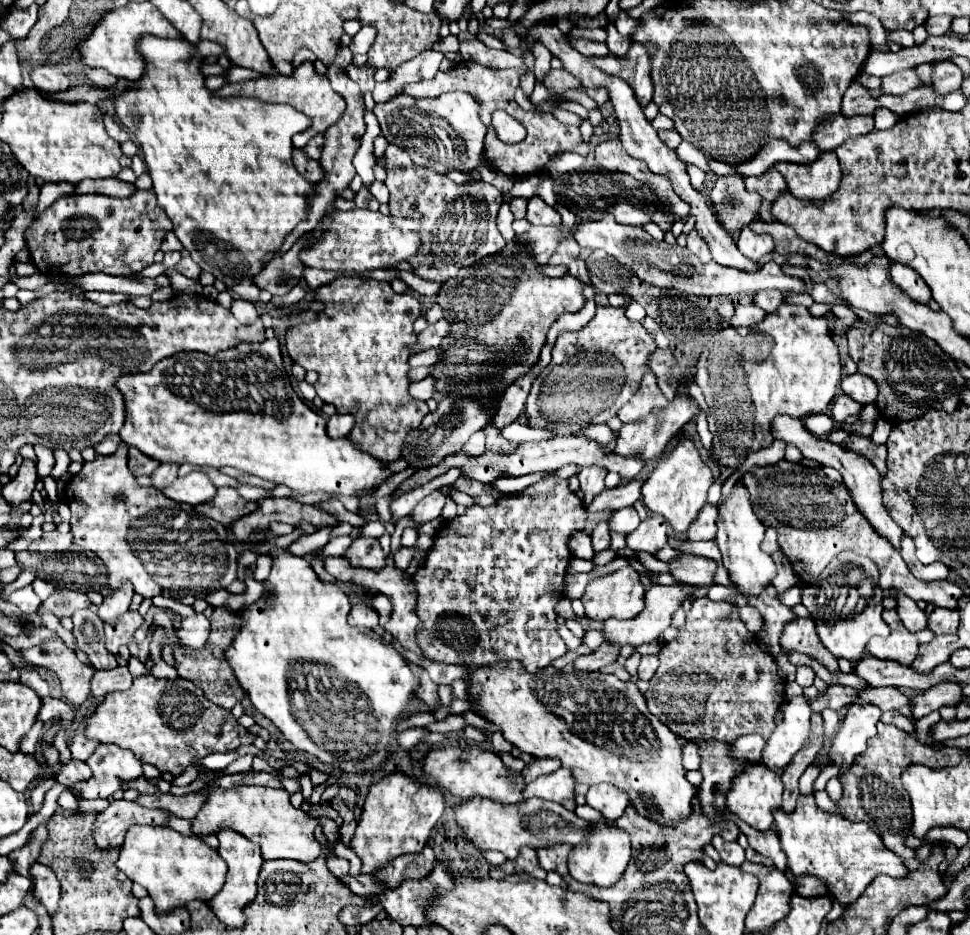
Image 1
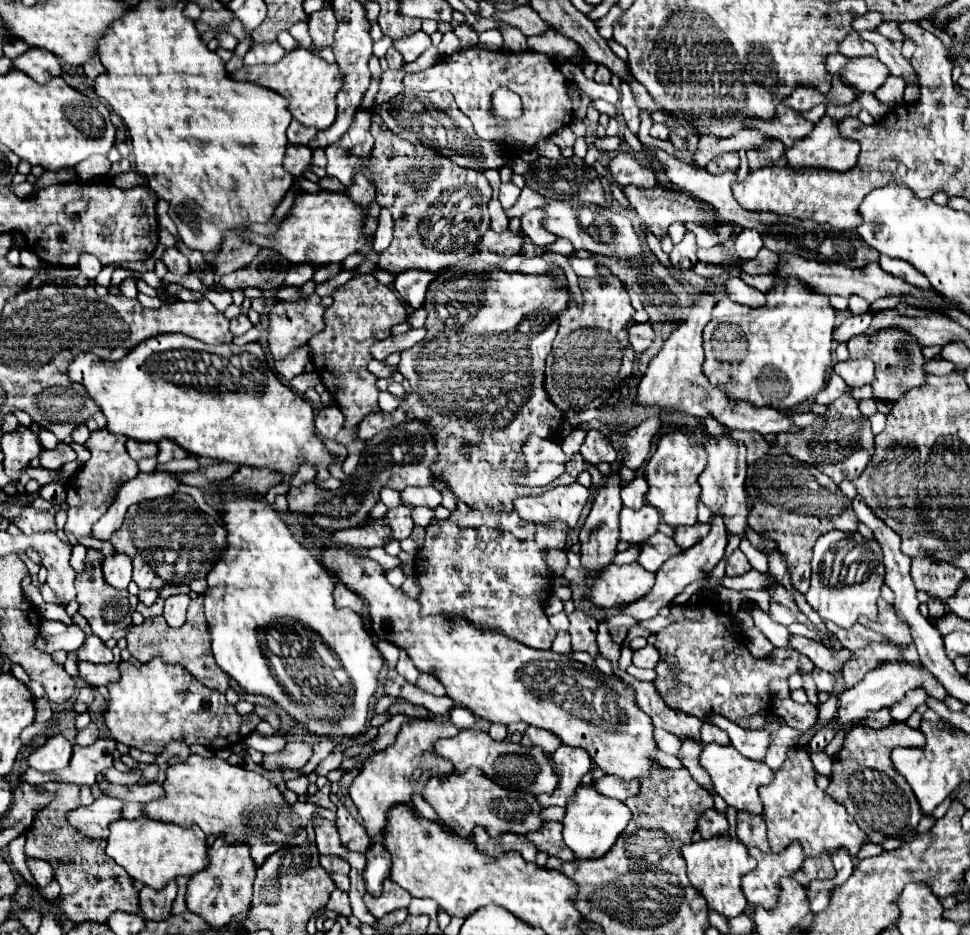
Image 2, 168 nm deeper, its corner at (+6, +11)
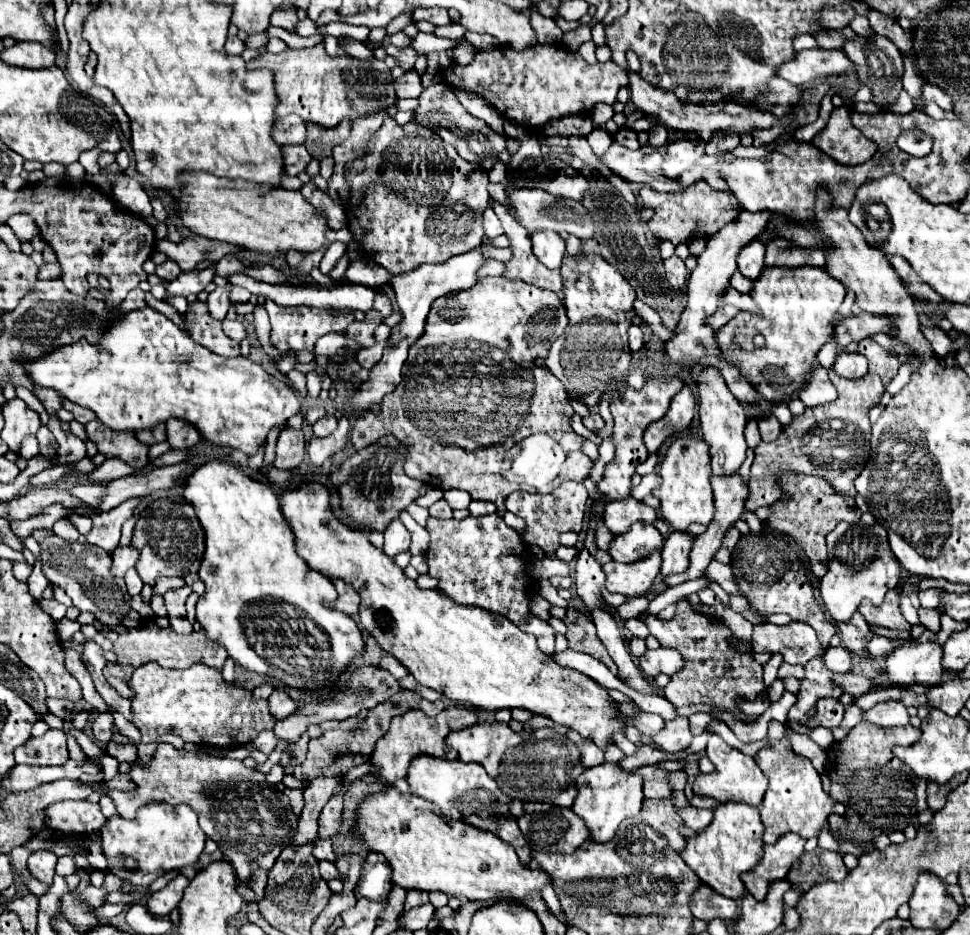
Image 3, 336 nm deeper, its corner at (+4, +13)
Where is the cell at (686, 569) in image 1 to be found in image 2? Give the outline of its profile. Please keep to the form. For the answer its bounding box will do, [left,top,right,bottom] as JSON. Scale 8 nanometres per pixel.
[637,531,679,571]

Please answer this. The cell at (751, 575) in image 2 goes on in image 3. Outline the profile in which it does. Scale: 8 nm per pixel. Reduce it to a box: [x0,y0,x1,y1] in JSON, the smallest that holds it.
[649,577,713,613]

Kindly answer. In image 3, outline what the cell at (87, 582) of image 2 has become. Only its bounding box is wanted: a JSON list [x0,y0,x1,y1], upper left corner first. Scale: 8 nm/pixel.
[41,535,131,627]

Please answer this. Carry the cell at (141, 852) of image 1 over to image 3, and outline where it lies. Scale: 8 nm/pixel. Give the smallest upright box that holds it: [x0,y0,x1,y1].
[101,803,207,887]

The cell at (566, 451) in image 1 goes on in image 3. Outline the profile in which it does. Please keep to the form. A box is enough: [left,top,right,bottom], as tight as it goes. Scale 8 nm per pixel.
[645,387,695,453]

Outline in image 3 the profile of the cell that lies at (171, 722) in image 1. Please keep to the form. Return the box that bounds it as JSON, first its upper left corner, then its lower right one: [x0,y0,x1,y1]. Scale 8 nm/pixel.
[129,663,275,749]

